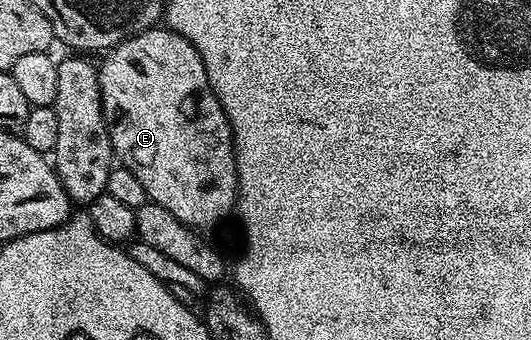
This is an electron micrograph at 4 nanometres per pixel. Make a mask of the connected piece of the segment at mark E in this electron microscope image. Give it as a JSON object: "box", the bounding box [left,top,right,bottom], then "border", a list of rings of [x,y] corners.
{"box":[97,27,238,231],"border":[[[154,27],[120,41],[102,57],[105,58],[99,61],[97,82],[109,141],[116,160],[143,183],[146,198],[198,231],[209,231],[205,229],[232,218],[238,194],[233,129],[207,79],[207,67],[203,67],[199,51],[174,29]]]}

